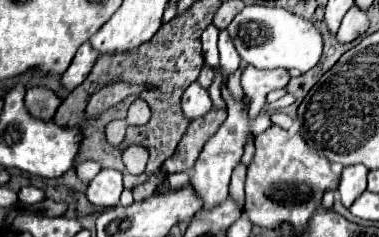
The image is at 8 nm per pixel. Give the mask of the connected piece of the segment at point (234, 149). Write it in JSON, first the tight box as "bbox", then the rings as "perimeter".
{"bbox":[191,76,271,210],"perimeter":[[[223,76],[223,98],[227,102],[227,112],[229,112],[227,120],[221,124],[217,134],[201,150],[201,154],[199,154],[197,162],[195,162],[193,174],[191,174],[191,186],[197,192],[197,196],[201,198],[205,210],[211,210],[211,208],[215,208],[215,206],[219,206],[221,202],[227,200],[227,196],[229,196],[227,186],[229,186],[229,180],[231,180],[231,172],[237,166],[237,162],[241,160],[241,156],[243,156],[243,144],[245,144],[247,134],[259,134],[259,132],[263,132],[265,128],[271,126],[271,118],[267,114],[257,116],[253,122],[249,120],[247,112],[243,110],[243,104],[235,102],[231,96],[227,96],[225,76]]]}

